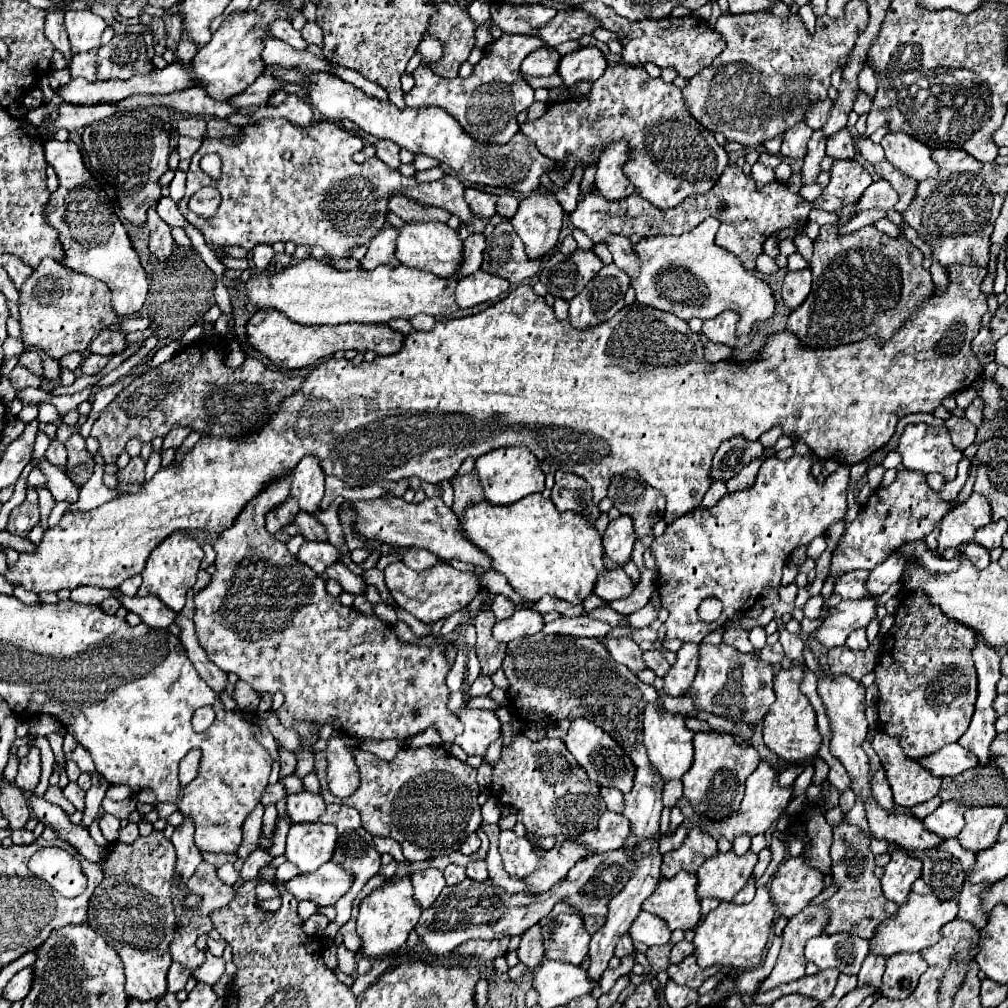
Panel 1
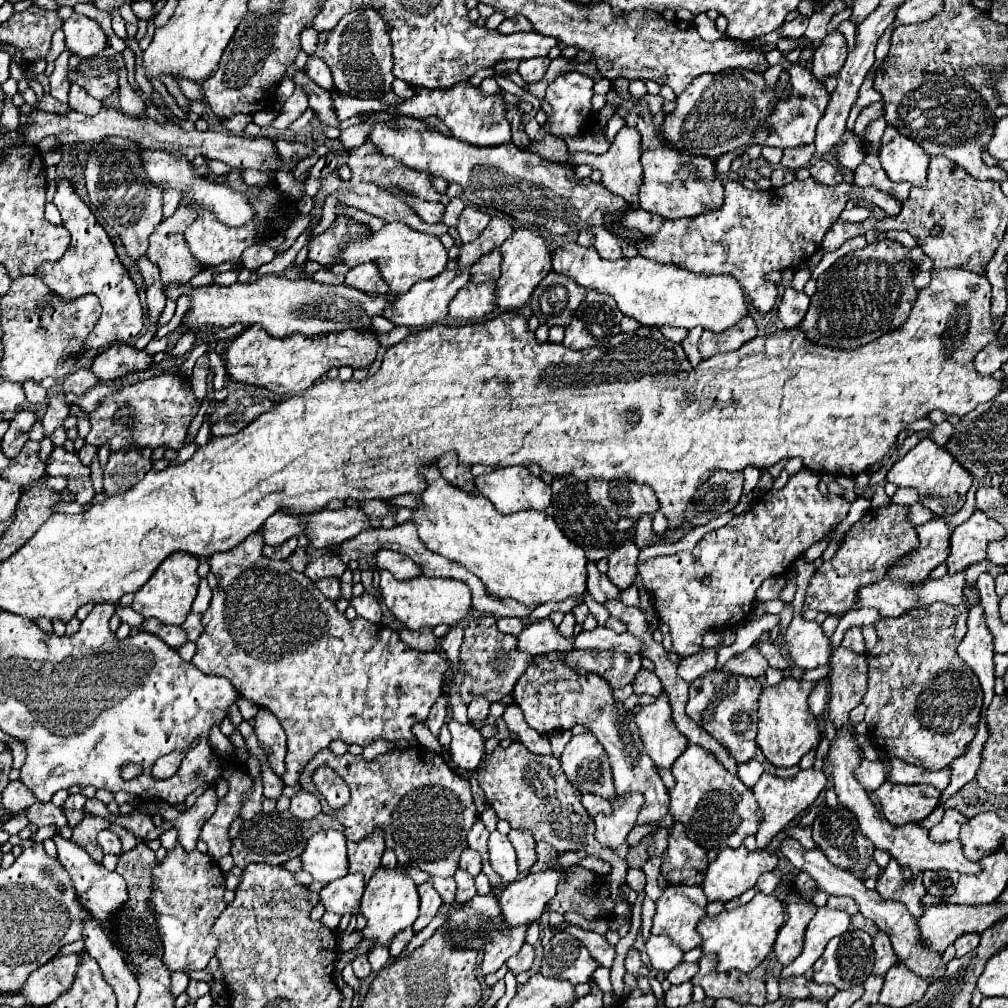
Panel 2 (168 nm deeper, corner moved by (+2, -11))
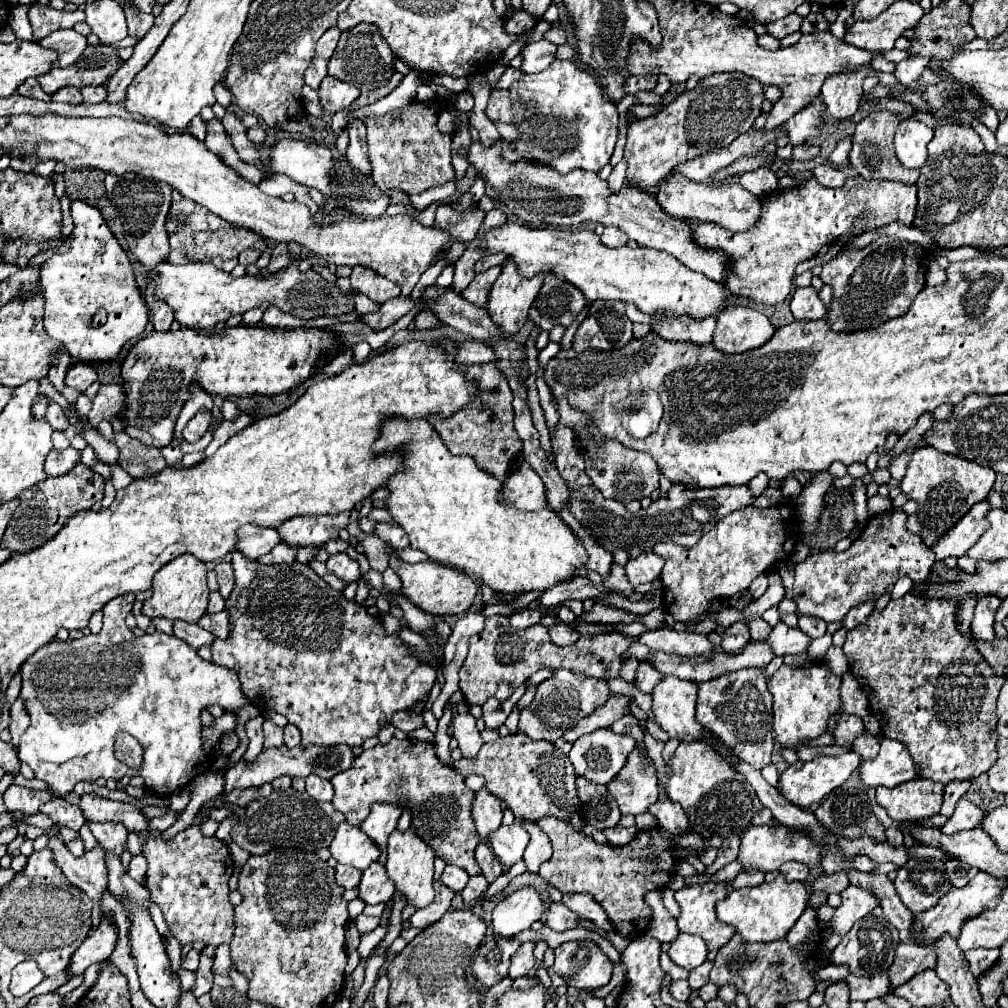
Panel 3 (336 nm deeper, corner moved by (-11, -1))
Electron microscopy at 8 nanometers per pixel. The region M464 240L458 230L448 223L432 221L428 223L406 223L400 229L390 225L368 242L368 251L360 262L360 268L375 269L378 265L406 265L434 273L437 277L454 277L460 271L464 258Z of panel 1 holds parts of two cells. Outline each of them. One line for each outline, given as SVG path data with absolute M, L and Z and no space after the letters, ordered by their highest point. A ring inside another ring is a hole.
M406 223L398 229L395 255L402 265L434 273L437 277L449 278L454 277L462 268L463 242L458 230L452 229L448 223Z
M390 225L384 227L371 239L371 242L368 242L368 251L360 262L360 268L372 270L382 264L400 265L399 259L395 255L397 237L397 228Z

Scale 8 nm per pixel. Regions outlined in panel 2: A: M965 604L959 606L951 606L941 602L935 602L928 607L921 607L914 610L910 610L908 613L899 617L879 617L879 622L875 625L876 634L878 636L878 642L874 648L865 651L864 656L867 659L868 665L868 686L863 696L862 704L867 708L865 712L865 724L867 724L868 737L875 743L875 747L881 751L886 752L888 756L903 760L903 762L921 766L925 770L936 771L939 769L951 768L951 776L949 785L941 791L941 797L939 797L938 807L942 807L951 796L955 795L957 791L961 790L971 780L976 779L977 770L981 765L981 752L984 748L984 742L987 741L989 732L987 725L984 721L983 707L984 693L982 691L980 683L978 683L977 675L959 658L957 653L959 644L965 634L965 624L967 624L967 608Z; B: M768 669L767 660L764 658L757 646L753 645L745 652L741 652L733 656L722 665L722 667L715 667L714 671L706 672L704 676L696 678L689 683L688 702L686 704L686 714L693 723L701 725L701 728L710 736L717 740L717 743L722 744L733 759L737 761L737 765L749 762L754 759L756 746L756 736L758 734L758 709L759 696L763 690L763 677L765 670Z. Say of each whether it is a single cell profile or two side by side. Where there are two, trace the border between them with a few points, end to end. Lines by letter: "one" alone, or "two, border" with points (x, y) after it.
A: two, border (982, 712), (979, 715), (976, 733), (964, 753), (958, 756), (950, 766)
B: two, border (714, 671), (724, 670), (740, 675), (759, 676), (762, 678)

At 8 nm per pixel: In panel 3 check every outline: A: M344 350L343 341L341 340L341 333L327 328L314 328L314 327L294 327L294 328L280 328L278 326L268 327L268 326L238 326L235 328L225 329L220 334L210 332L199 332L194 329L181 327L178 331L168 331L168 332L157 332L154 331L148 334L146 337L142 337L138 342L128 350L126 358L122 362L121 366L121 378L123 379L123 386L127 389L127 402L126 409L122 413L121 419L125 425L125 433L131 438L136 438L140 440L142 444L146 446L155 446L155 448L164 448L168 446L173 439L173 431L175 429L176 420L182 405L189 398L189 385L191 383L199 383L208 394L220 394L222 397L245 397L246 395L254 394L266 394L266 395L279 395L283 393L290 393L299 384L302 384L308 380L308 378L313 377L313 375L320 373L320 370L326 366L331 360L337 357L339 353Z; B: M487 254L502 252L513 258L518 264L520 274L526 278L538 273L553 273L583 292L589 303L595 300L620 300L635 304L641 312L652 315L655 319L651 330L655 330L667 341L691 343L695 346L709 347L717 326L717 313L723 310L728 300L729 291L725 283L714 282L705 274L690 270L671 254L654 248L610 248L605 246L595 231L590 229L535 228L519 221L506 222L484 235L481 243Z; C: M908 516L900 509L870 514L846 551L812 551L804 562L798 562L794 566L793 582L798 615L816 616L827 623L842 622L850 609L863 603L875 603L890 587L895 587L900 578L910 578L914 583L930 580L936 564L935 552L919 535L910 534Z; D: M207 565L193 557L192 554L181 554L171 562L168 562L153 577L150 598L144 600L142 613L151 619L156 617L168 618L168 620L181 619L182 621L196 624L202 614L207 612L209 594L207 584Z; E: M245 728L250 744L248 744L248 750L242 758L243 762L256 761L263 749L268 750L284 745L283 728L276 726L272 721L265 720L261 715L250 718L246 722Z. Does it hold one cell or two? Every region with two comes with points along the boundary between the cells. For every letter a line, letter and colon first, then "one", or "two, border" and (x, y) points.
A: one
B: two, border (652, 315), (664, 314), (668, 317), (688, 316), (695, 320), (713, 314), (716, 315)
C: one
D: one
E: two, border (265, 720), (262, 723), (263, 748)

